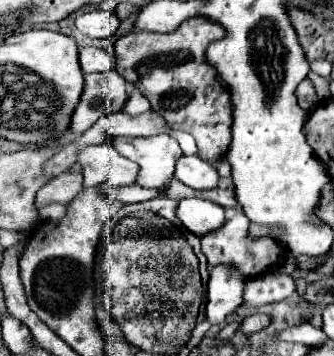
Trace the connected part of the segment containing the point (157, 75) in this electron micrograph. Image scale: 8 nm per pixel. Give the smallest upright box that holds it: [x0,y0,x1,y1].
[115,17,233,164]

